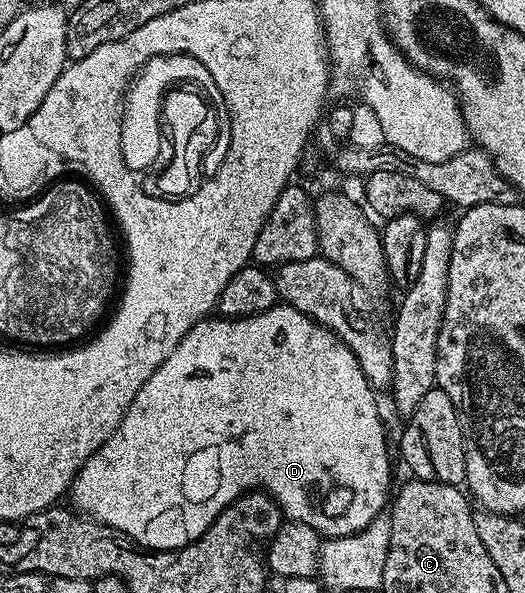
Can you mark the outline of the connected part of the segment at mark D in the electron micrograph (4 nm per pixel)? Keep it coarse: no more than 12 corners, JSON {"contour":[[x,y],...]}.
{"contour":[[284,302],[198,320],[73,480],[146,550],[390,503],[374,389]]}

